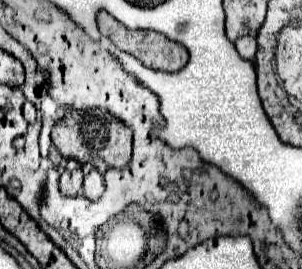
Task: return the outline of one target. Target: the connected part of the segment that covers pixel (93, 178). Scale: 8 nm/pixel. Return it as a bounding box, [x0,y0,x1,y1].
[84,170,104,200]

